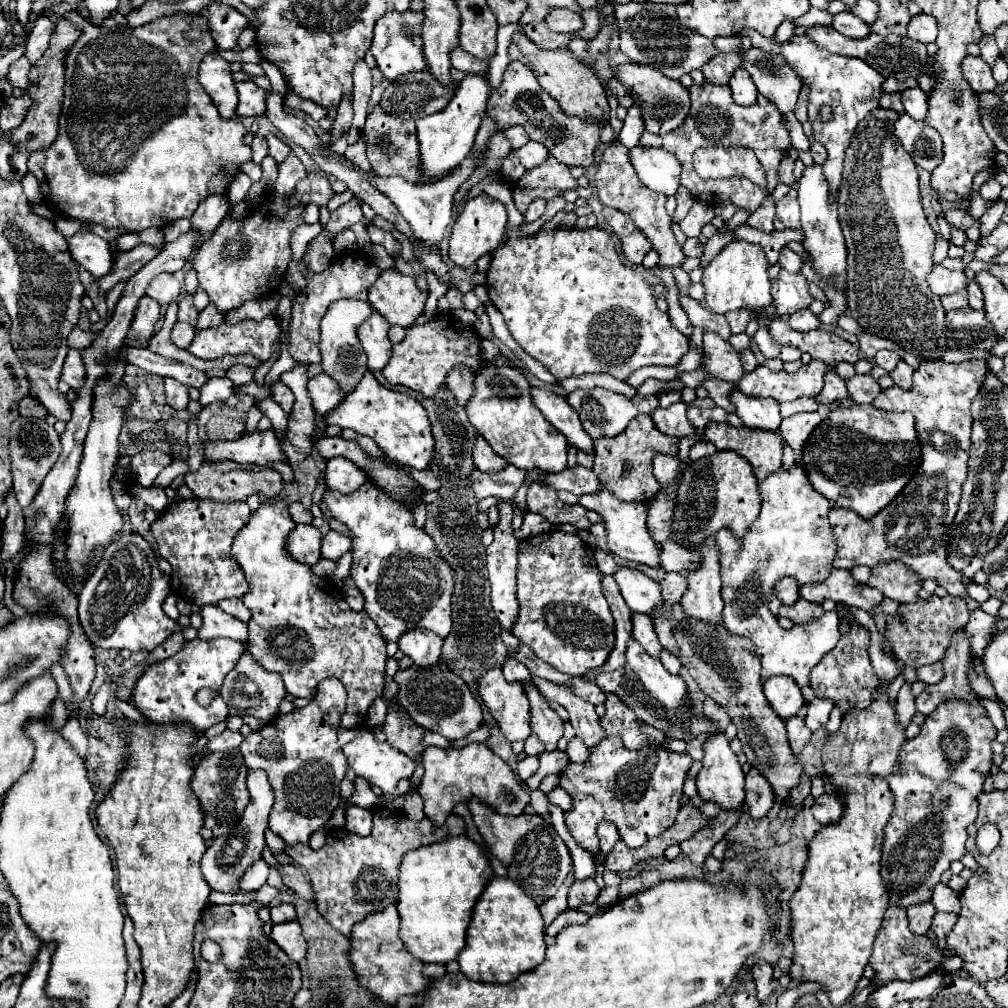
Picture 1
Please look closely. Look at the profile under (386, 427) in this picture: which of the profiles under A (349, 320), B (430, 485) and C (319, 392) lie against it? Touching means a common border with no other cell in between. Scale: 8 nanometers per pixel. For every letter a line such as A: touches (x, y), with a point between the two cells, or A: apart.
A: touches (358, 381)
B: touches (416, 469)
C: touches (337, 406)

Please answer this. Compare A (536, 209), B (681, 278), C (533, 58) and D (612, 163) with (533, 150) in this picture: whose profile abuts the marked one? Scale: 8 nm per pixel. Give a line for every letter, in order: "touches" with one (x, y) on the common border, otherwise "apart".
A: apart
B: apart
C: apart
D: apart

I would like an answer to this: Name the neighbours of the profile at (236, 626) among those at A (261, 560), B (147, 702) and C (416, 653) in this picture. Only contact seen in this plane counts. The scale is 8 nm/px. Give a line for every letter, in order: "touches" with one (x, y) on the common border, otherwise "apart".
A: touches (247, 633)
B: touches (222, 637)
C: apart

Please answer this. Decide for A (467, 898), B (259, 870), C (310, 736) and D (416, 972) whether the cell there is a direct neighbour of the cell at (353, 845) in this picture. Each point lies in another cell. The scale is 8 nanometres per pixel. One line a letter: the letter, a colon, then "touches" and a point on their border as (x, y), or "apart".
A: touches (401, 862)
B: apart
C: touches (297, 842)
D: touches (367, 915)

